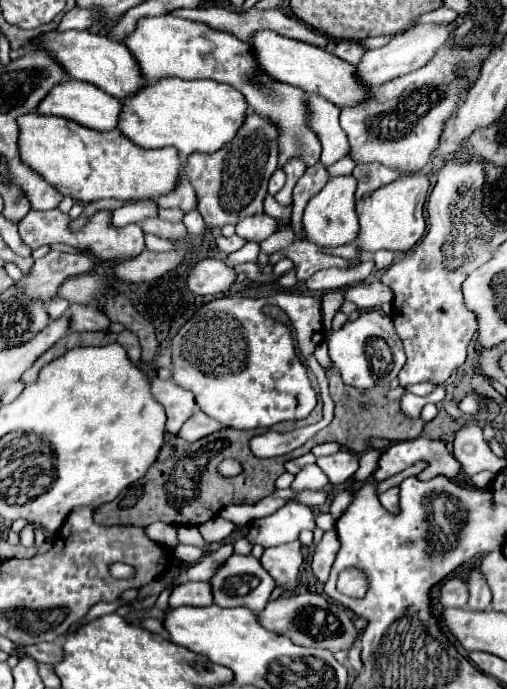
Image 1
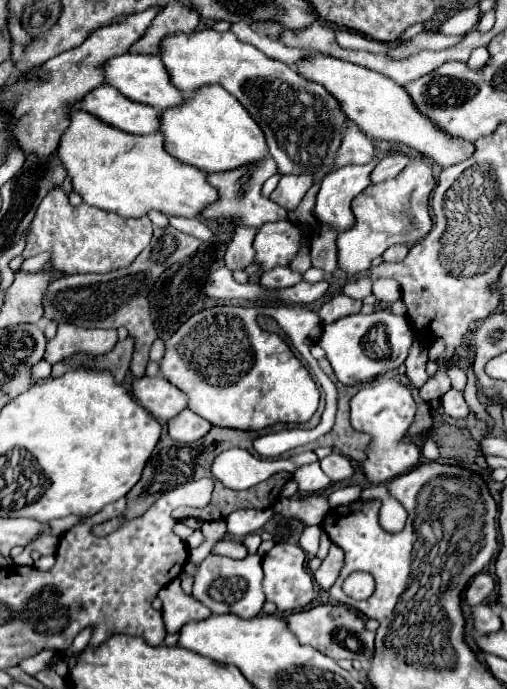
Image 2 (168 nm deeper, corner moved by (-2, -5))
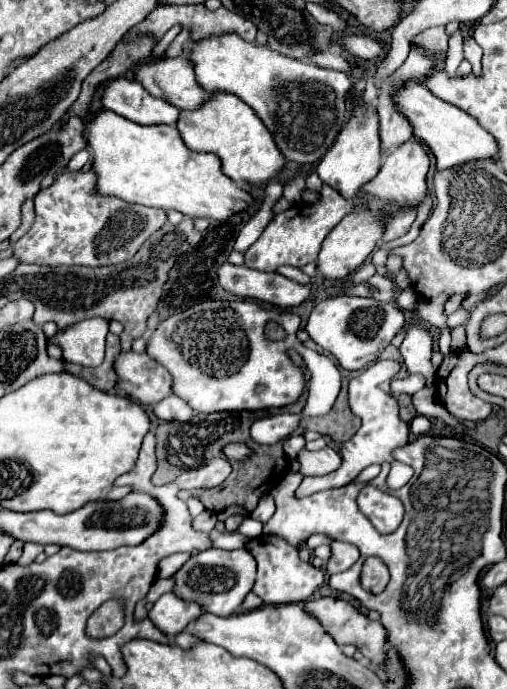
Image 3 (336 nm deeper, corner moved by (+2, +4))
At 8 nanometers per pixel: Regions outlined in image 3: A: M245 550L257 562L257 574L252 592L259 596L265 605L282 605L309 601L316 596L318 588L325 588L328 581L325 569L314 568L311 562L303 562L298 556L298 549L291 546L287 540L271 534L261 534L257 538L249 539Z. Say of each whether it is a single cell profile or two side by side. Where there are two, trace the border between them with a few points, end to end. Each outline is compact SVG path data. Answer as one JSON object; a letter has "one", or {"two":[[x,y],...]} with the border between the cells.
{"A":"one"}

